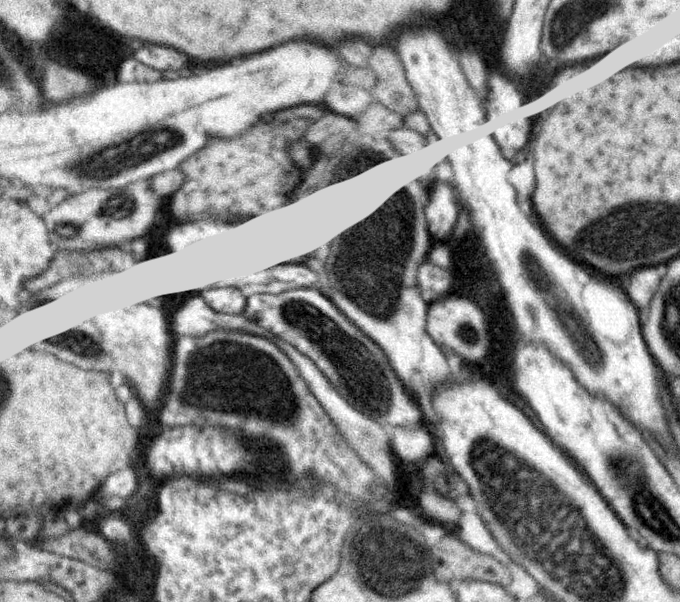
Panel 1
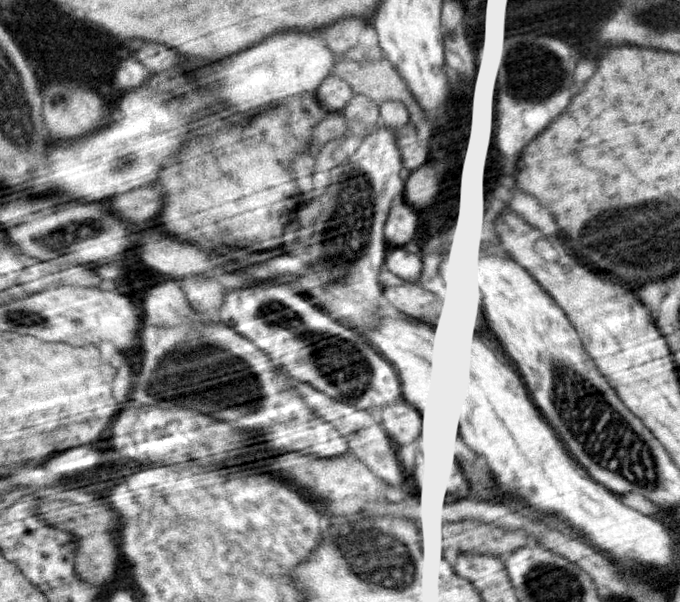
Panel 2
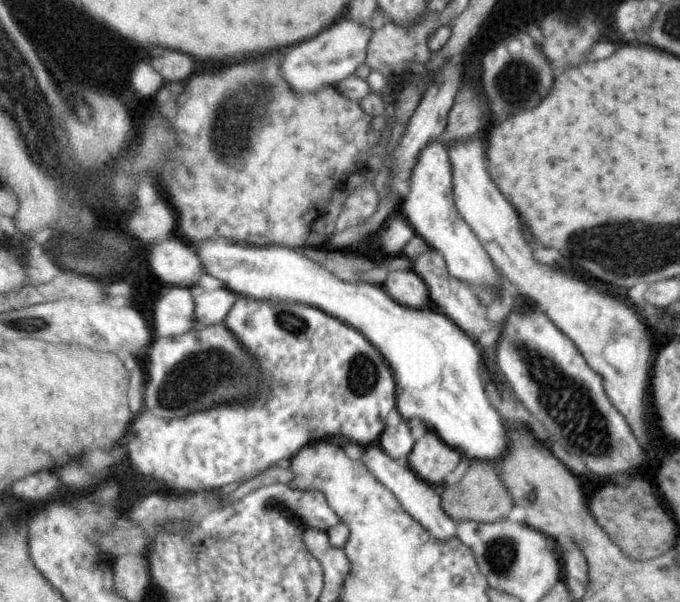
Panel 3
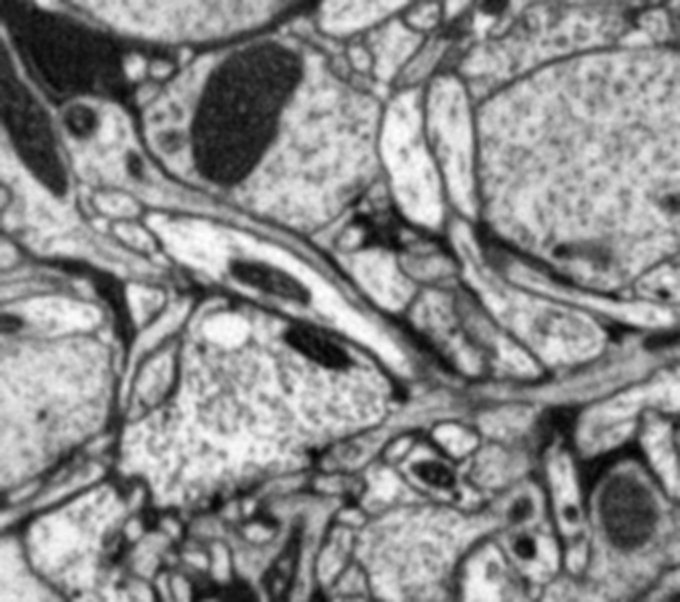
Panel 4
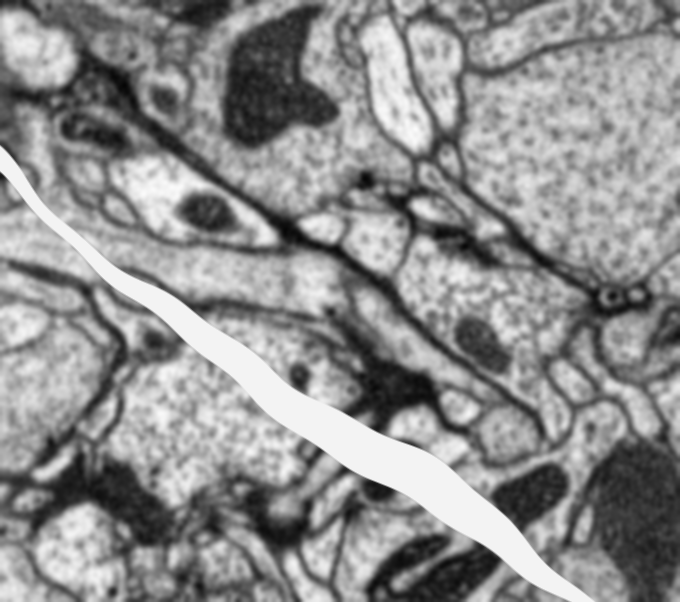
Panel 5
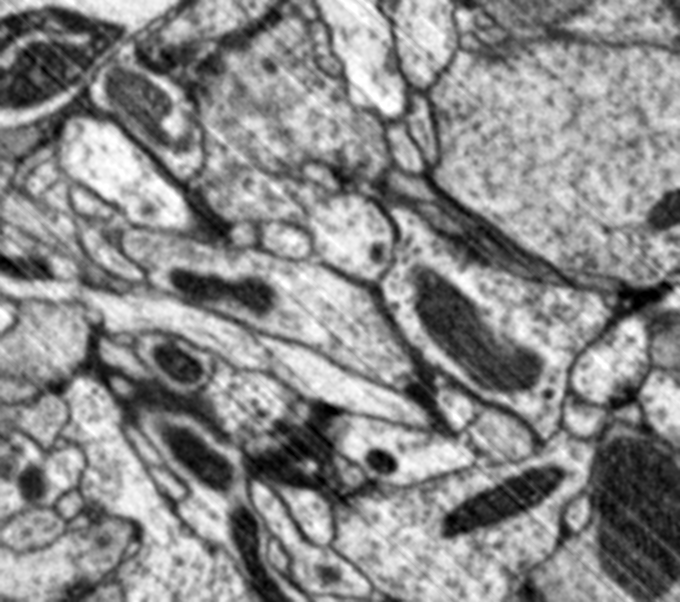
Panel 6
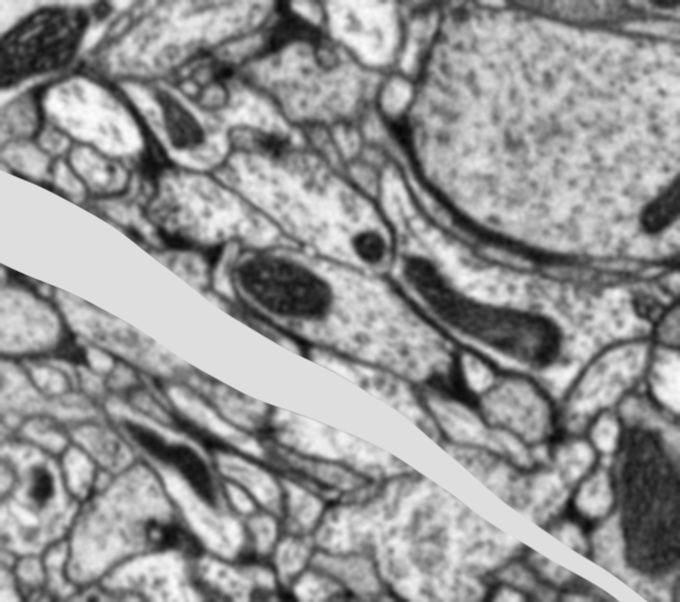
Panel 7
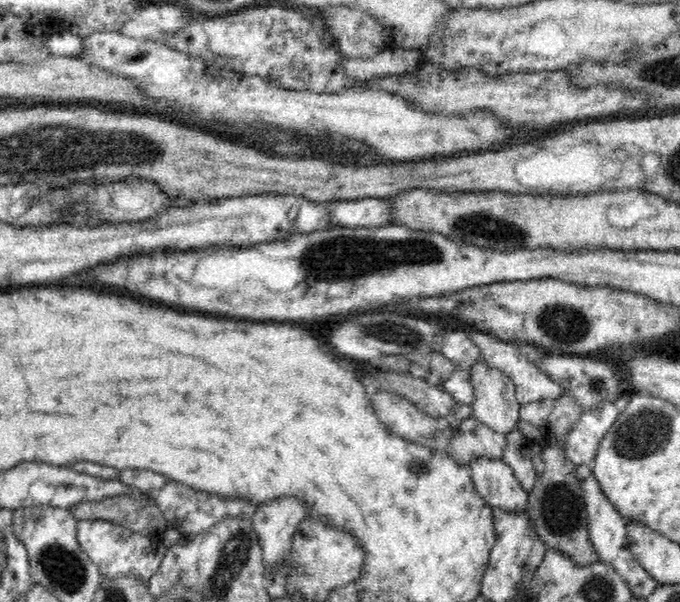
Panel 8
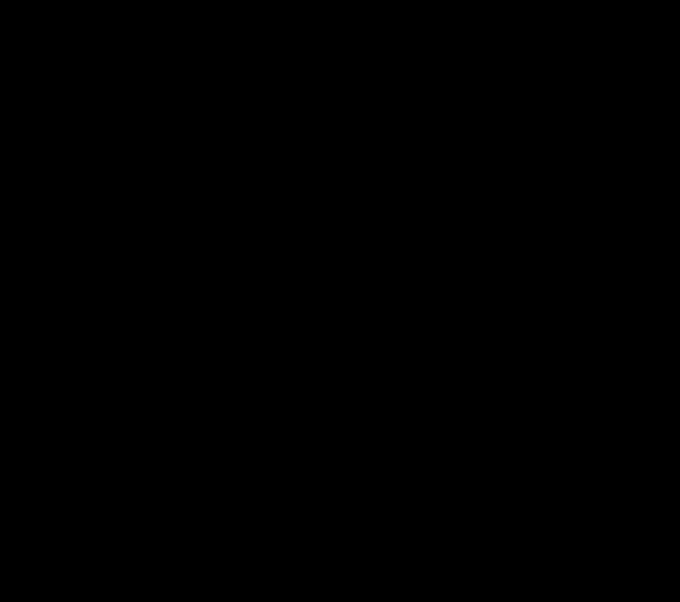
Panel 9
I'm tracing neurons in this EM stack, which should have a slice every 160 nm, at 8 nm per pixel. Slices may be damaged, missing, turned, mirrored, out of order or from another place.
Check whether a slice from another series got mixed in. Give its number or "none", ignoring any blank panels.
8

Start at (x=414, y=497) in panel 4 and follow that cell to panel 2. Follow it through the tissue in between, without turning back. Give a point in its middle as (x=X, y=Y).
(x=379, y=591)

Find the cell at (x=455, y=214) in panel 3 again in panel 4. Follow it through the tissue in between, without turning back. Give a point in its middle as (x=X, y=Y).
(x=419, y=195)

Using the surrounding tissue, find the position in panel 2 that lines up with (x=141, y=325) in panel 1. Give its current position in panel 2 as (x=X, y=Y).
(x=123, y=316)

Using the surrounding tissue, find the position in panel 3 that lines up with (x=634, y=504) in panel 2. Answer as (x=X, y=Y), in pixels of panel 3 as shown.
(x=604, y=507)

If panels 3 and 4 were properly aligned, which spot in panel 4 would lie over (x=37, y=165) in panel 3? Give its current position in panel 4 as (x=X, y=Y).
(x=35, y=158)

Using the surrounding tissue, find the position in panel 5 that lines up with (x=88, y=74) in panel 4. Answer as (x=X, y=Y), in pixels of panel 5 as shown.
(x=94, y=60)

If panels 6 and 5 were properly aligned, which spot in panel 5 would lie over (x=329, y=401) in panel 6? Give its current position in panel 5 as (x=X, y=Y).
(x=342, y=384)

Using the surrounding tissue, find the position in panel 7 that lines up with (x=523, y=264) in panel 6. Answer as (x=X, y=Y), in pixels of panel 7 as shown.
(x=533, y=258)

